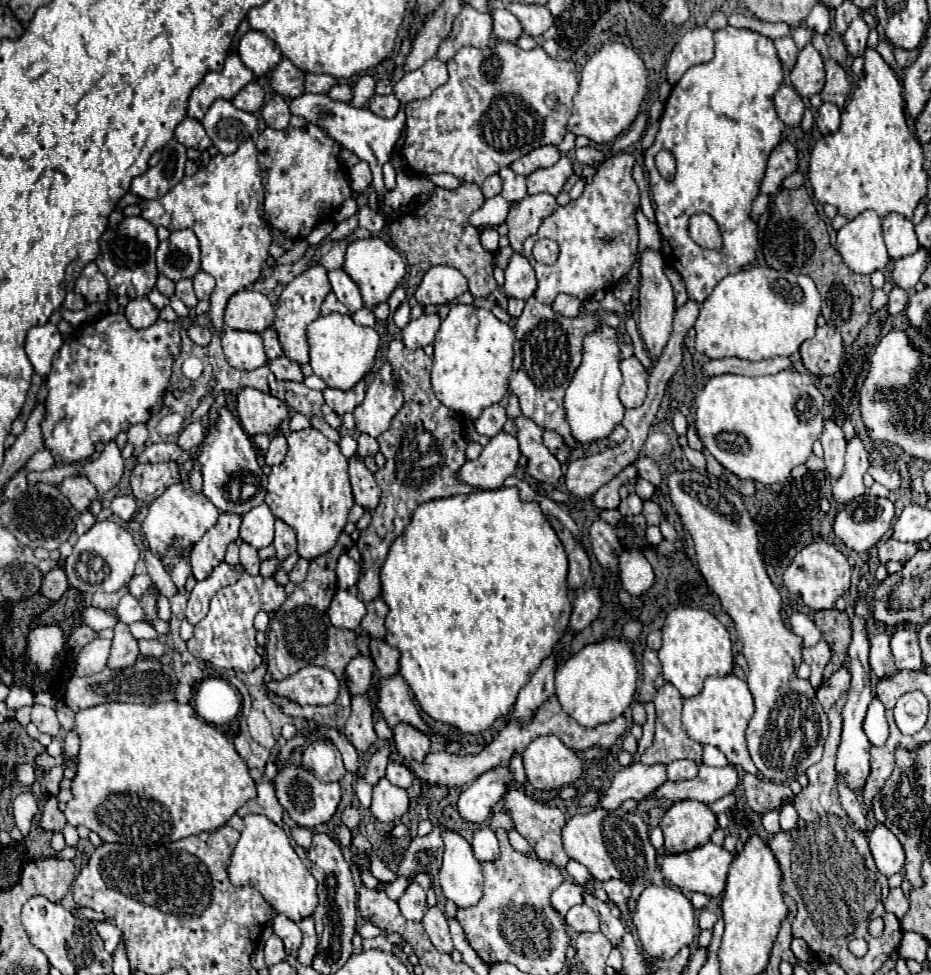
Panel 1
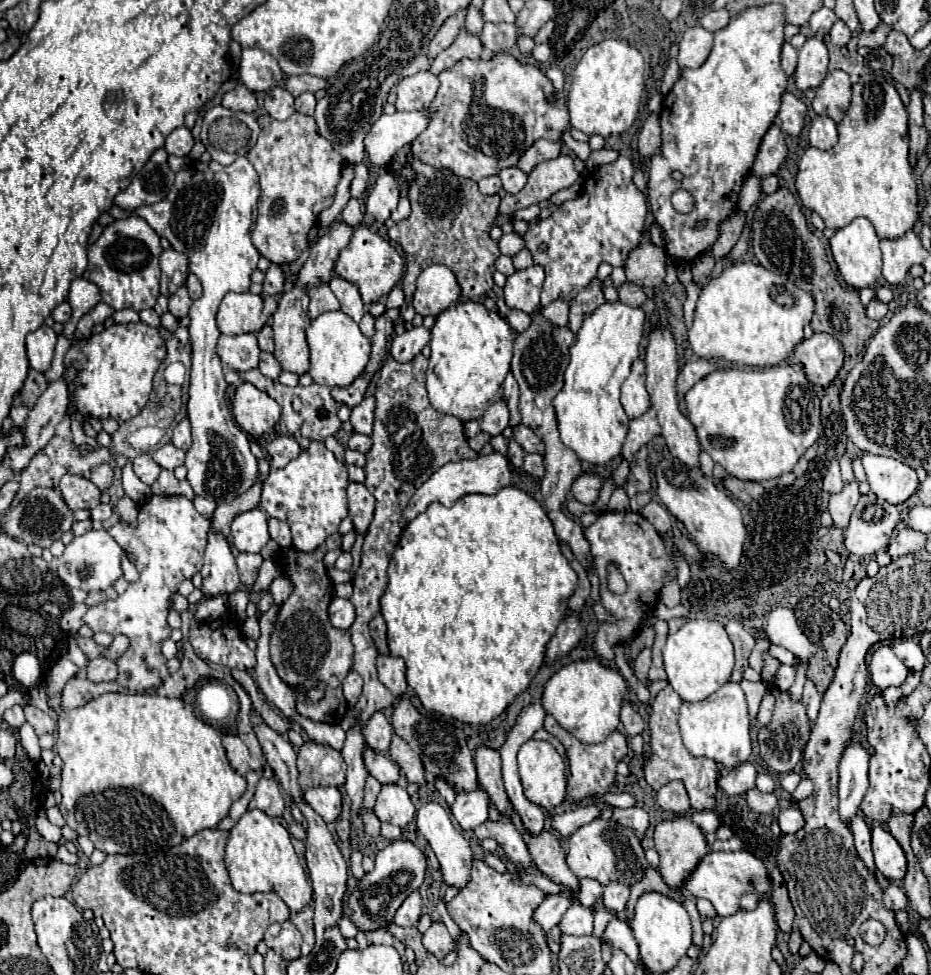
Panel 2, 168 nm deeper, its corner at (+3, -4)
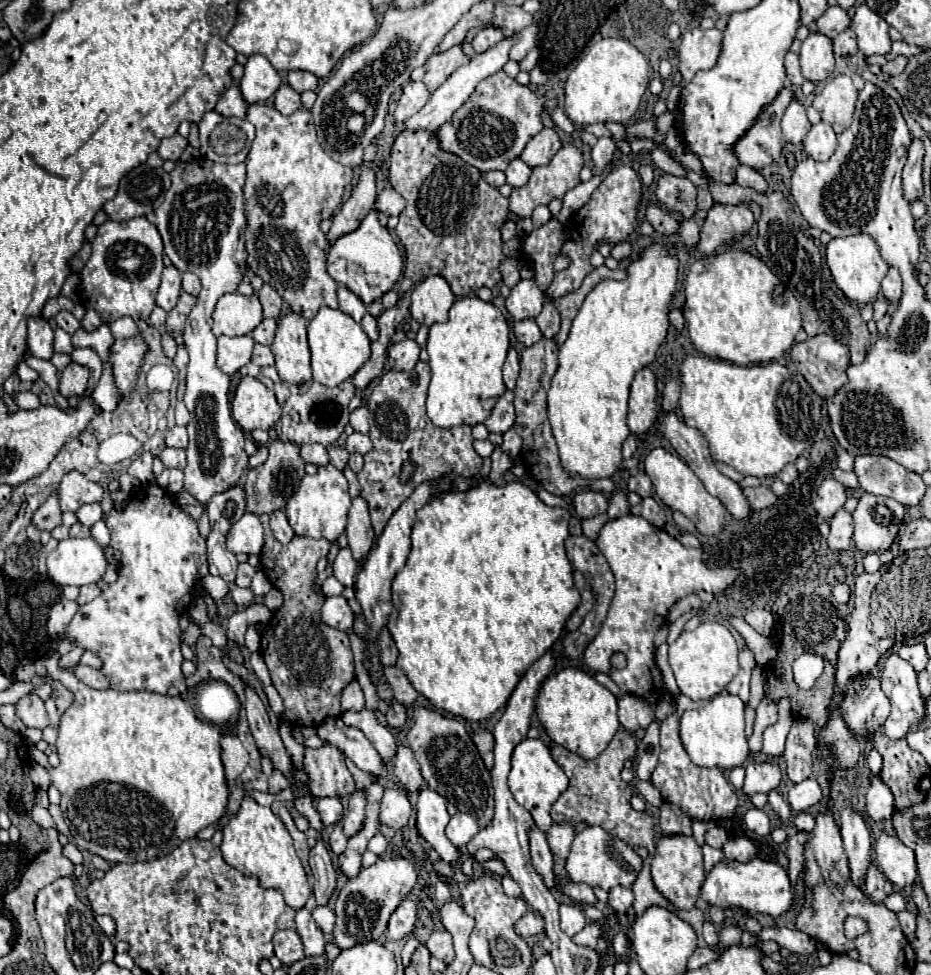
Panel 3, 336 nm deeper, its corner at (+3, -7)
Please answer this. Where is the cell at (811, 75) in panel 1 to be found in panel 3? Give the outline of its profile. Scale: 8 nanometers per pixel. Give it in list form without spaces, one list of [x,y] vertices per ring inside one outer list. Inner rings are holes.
[[[810,34],[802,42],[800,50],[800,66],[802,76],[810,82],[822,82],[834,70],[834,54],[832,54],[832,40],[824,34]]]

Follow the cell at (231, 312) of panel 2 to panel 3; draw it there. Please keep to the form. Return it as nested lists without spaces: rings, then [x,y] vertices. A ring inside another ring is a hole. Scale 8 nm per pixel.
[[[224,294],[214,310],[212,332],[216,336],[244,336],[262,322],[262,304],[258,296]]]

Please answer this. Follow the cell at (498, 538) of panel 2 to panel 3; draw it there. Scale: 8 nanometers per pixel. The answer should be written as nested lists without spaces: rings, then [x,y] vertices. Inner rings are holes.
[[[510,482],[506,486],[496,484],[480,484],[468,492],[456,492],[456,494],[444,494],[442,498],[432,500],[424,508],[416,512],[416,522],[412,528],[412,550],[408,554],[406,566],[394,576],[392,580],[392,614],[388,618],[388,630],[392,634],[392,640],[396,642],[396,648],[400,652],[396,666],[404,668],[410,684],[426,696],[434,708],[444,710],[452,716],[462,716],[464,720],[486,720],[490,718],[498,708],[504,708],[510,694],[514,692],[516,684],[520,682],[522,674],[528,670],[528,666],[538,660],[546,650],[554,646],[554,642],[560,638],[562,628],[568,620],[568,616],[576,610],[580,602],[580,594],[574,588],[572,580],[572,564],[566,558],[564,540],[568,538],[568,522],[570,512],[564,508],[550,508],[546,506],[534,490],[524,486],[522,482]]]

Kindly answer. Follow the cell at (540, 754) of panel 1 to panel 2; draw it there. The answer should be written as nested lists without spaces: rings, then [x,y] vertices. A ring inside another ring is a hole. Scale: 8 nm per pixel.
[[[528,739],[520,751],[518,751],[518,775],[524,787],[526,799],[530,799],[534,805],[544,807],[546,811],[554,811],[564,795],[566,795],[566,763],[558,755],[558,751],[548,741]]]

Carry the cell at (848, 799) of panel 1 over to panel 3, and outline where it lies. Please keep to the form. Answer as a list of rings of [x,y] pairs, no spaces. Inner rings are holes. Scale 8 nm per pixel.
[[[874,862],[868,866],[868,872],[866,872],[866,878],[864,878],[864,892],[874,900],[874,902],[882,902],[884,898],[886,898],[886,894],[884,894],[884,882],[886,882],[886,878],[884,878],[884,874],[874,866]]]

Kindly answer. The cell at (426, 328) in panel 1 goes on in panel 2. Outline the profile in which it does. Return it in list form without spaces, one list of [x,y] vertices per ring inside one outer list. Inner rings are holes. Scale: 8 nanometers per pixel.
[[[414,327],[404,331],[402,335],[396,335],[390,347],[390,355],[398,361],[398,363],[408,363],[410,359],[414,359],[414,355],[418,355],[422,351],[422,347],[426,347],[430,341],[430,331],[424,327]]]

